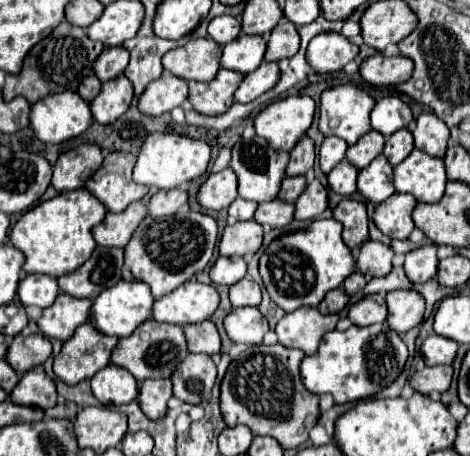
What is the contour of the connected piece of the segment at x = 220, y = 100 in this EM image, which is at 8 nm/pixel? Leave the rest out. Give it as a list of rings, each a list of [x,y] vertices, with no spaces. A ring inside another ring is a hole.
[[[219,69],[217,77],[209,83],[189,83],[189,103],[193,105],[195,111],[199,111],[201,115],[223,115],[231,105],[233,105],[233,93],[237,91],[237,87],[241,85],[245,75],[237,73],[237,71],[229,71],[229,69]]]

